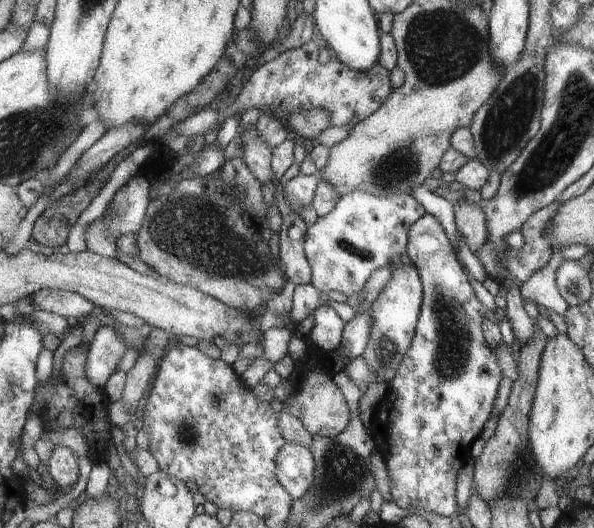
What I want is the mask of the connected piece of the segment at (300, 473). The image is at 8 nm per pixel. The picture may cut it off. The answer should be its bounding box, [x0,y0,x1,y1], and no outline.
[275,444,315,498]

